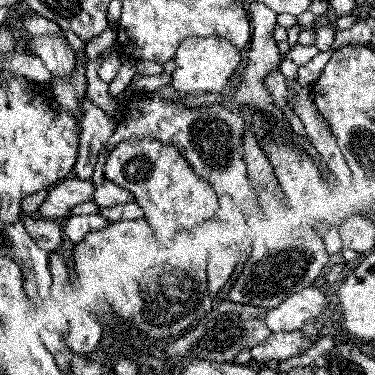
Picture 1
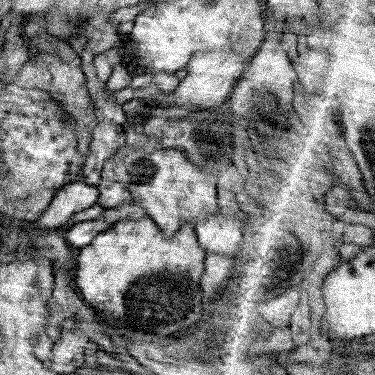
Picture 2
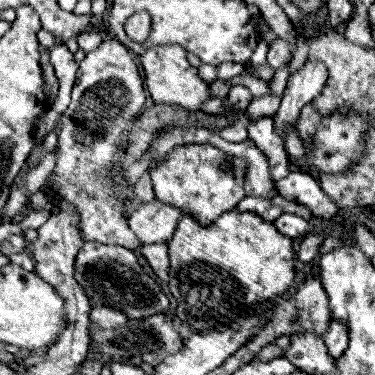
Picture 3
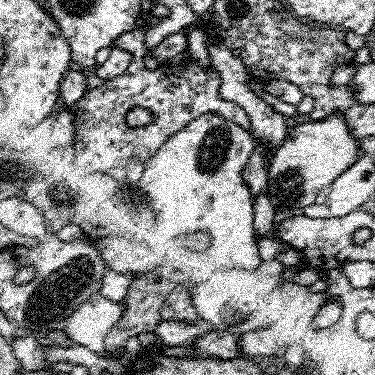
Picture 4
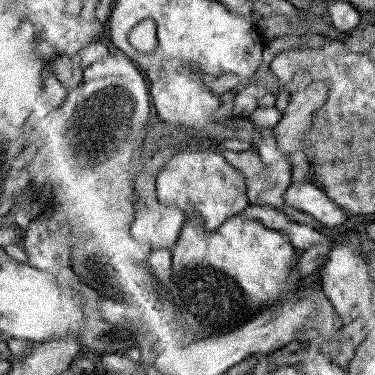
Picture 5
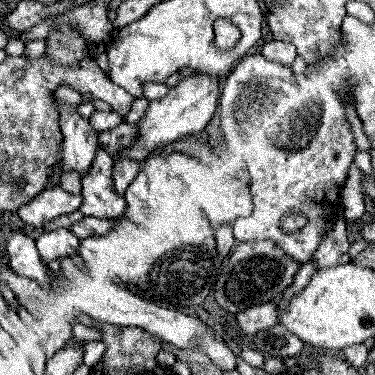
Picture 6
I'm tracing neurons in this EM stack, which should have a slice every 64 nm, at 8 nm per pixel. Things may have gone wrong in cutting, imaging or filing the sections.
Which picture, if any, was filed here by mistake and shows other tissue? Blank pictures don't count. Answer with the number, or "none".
4

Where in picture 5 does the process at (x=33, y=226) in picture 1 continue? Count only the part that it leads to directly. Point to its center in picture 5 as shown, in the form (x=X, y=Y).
(x=306, y=264)

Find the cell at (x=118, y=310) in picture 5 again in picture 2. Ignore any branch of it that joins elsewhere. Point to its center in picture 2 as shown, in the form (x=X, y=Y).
(x=279, y=311)

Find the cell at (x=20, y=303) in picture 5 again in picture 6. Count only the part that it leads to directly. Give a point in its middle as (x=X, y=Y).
(x=343, y=306)

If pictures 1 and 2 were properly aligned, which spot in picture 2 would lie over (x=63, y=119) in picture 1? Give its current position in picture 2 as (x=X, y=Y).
(x=73, y=126)

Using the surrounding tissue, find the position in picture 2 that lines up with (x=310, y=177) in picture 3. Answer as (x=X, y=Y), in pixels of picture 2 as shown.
(x=64, y=186)

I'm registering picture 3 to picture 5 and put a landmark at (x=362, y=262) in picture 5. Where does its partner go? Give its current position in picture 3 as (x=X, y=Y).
(x=358, y=253)

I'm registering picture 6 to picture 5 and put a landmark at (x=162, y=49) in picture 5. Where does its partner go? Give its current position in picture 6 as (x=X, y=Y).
(x=207, y=48)

